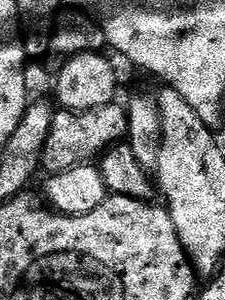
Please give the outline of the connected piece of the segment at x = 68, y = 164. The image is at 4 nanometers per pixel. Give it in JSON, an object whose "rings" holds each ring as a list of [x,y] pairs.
{"rings":[[[114,102],[86,112],[54,111],[51,134],[47,134],[47,146],[41,155],[44,171],[52,174],[88,164],[108,152],[114,144],[122,143],[129,134],[129,113],[119,104]]]}

